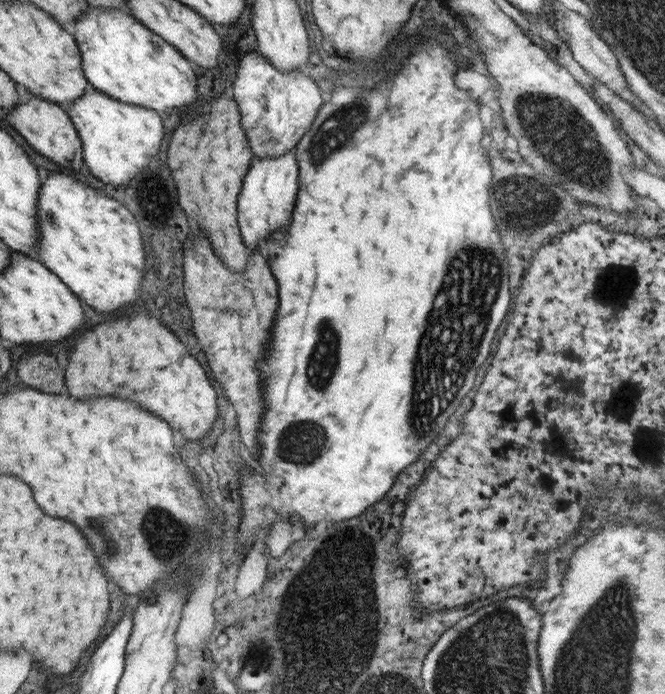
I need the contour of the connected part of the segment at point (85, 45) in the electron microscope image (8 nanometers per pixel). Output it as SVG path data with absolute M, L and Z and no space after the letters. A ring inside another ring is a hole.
M90 8L73 31L81 46L85 73L92 87L128 104L139 104L172 114L174 110L190 110L198 102L196 74L184 54L164 38L150 30L129 9Z

